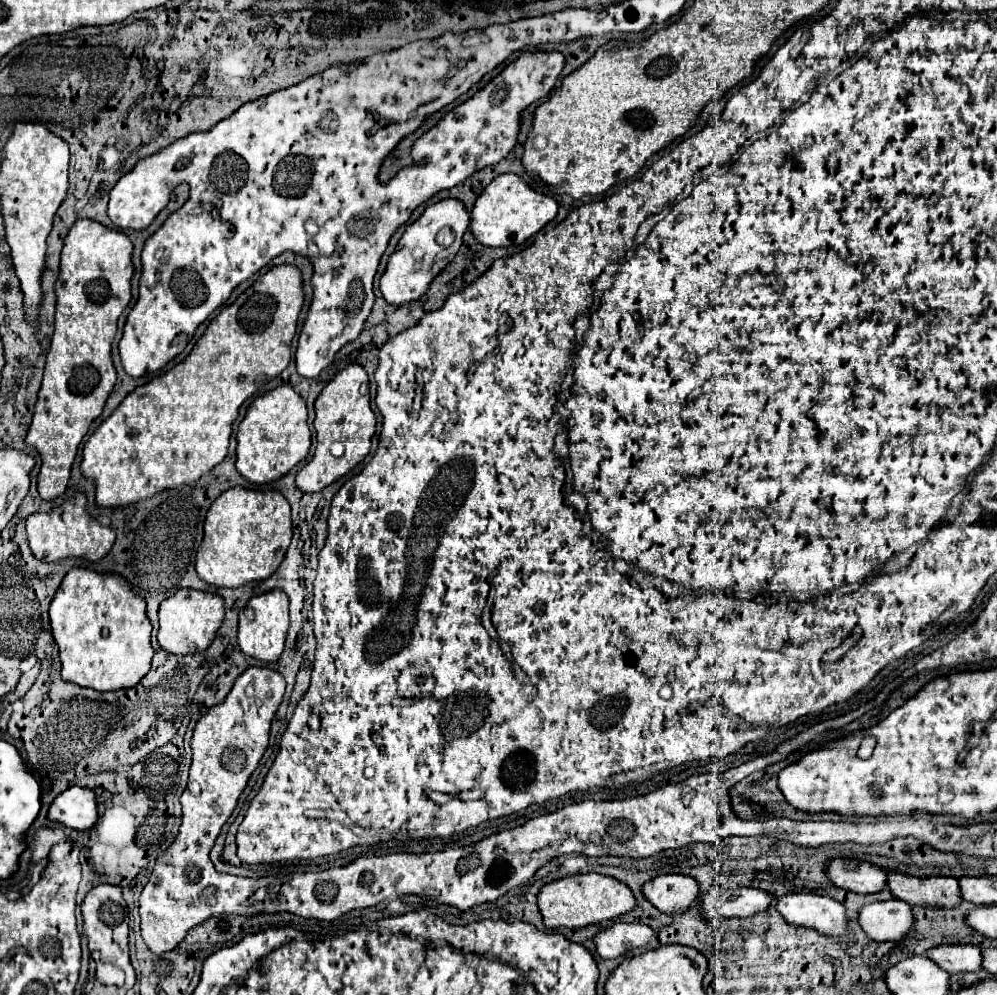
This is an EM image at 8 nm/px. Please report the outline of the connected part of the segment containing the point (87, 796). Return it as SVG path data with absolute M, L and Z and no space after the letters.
M69 787L49 807L49 819L71 829L91 829L97 821L95 793L87 787Z

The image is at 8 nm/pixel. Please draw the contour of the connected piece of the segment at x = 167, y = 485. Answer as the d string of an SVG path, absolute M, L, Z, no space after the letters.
M293 265L269 269L215 319L211 319L203 337L181 363L129 393L83 447L81 475L95 483L97 505L121 509L165 489L173 489L173 481L177 481L177 485L185 481L197 481L215 465L219 465L227 455L231 425L237 419L243 401L253 397L261 385L277 377L287 367L301 305L301 271Z

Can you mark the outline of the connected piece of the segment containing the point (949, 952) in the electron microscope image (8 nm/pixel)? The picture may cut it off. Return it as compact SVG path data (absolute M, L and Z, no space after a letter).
M939 945L927 951L927 957L933 959L947 973L969 973L981 971L981 949L975 945Z

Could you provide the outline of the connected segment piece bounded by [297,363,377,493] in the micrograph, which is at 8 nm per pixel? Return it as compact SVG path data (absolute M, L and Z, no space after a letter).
M351 363L339 371L319 393L315 401L315 431L317 449L313 459L297 473L297 487L301 491L313 493L331 485L355 465L359 465L371 447L371 437L375 433L375 413L369 407L369 379L361 365Z

